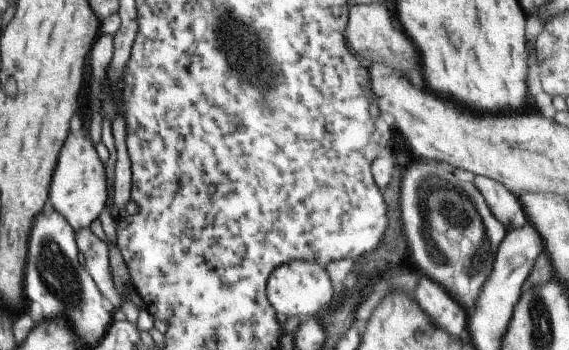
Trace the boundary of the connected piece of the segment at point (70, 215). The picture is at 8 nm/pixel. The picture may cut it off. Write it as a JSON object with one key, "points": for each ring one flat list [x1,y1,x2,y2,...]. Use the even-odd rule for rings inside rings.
{"points":[[83,126,71,128,71,134,61,148,57,168,51,180,49,202,53,209,71,226,74,233,87,229,100,218,107,202,106,169,96,154,89,130]]}

